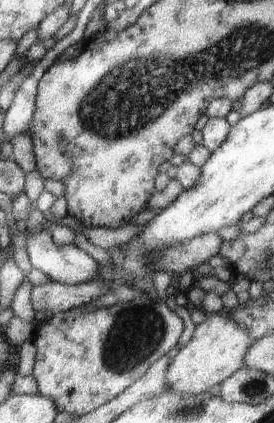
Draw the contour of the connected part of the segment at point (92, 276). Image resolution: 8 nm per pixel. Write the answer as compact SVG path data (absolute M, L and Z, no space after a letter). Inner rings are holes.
M41 229L40 231L27 232L27 253L31 265L45 273L51 281L63 283L66 285L85 284L98 278L99 264L84 250L80 250L78 246L58 245L53 238L49 229Z

